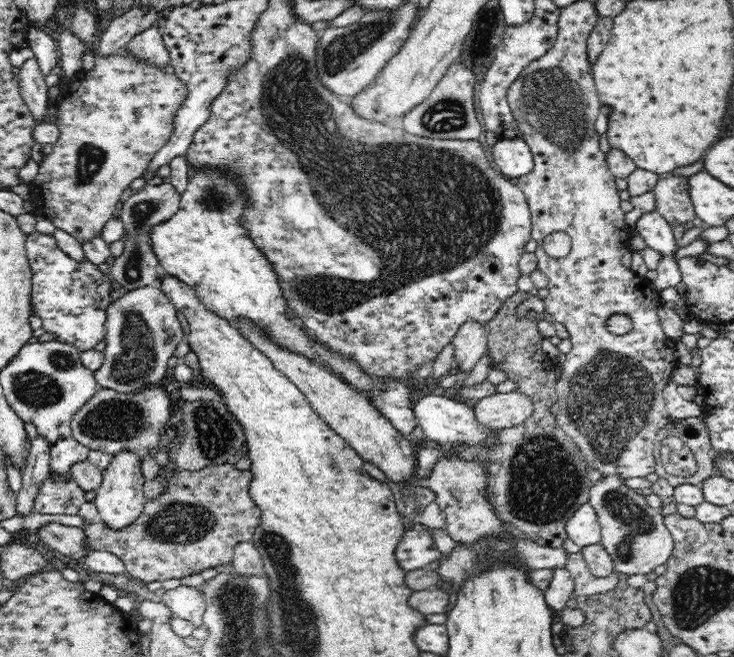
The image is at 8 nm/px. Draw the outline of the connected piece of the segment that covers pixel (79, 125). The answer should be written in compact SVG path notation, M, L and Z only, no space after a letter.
M95 43L89 45L94 55L94 67L82 69L62 87L55 100L58 106L58 140L50 154L43 154L38 174L31 180L30 202L39 214L48 216L56 228L65 230L80 243L101 237L101 228L113 218L116 203L126 196L129 184L140 178L151 158L174 132L174 117L186 100L186 83L178 79L172 65L156 67L148 61L138 61L123 50L116 55L100 55Z

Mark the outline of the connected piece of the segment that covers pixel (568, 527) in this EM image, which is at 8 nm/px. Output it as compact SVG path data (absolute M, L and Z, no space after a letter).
M589 502L575 510L565 525L565 530L578 546L587 547L601 542L601 527L597 513Z

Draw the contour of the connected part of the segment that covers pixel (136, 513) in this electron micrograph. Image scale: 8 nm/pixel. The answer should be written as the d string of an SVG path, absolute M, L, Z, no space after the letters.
M118 452L110 466L102 472L102 486L96 490L96 508L102 521L113 530L122 530L134 524L143 512L145 478L142 475L142 459L135 452Z

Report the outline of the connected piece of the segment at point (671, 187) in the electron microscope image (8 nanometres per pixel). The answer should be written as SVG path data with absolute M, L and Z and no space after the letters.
M660 176L653 188L655 211L669 223L684 225L691 222L697 214L689 190L687 176Z

